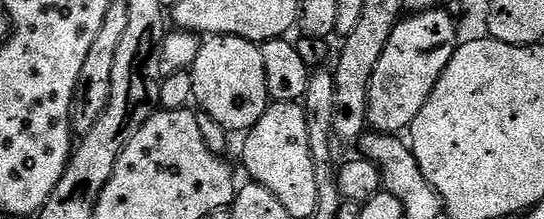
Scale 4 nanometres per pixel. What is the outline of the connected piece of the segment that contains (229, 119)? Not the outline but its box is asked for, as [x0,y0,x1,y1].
[190,36,270,133]

